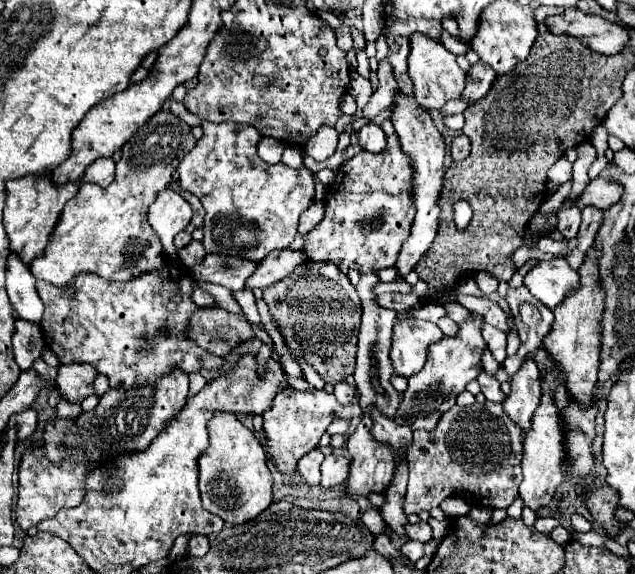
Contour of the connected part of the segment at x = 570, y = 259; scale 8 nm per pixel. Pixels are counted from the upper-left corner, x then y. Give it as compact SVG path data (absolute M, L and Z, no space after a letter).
M573 239L569 242L569 248L571 249L569 254L566 257L567 262L569 263L569 265L574 269L574 270L578 270L578 268L580 267L580 265L583 263L585 254L581 251L579 251L579 249L577 249L576 245L573 245L573 243L575 242L576 239Z

